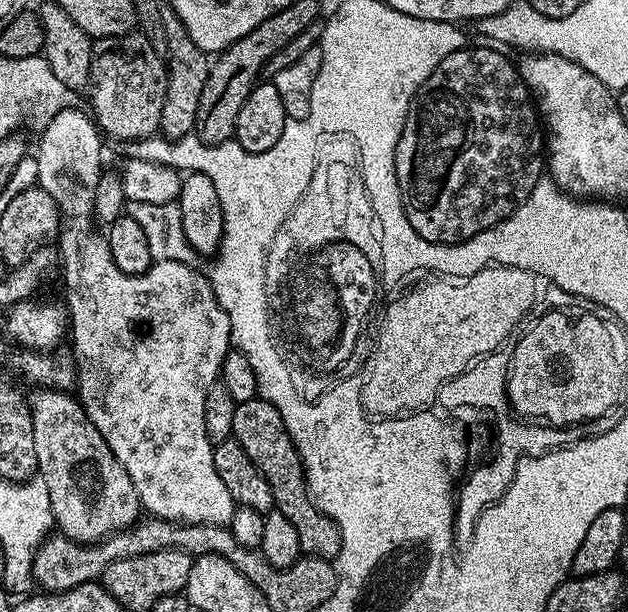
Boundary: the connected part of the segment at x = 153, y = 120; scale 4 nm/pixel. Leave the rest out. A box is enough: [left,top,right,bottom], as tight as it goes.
[89,32,167,140]

